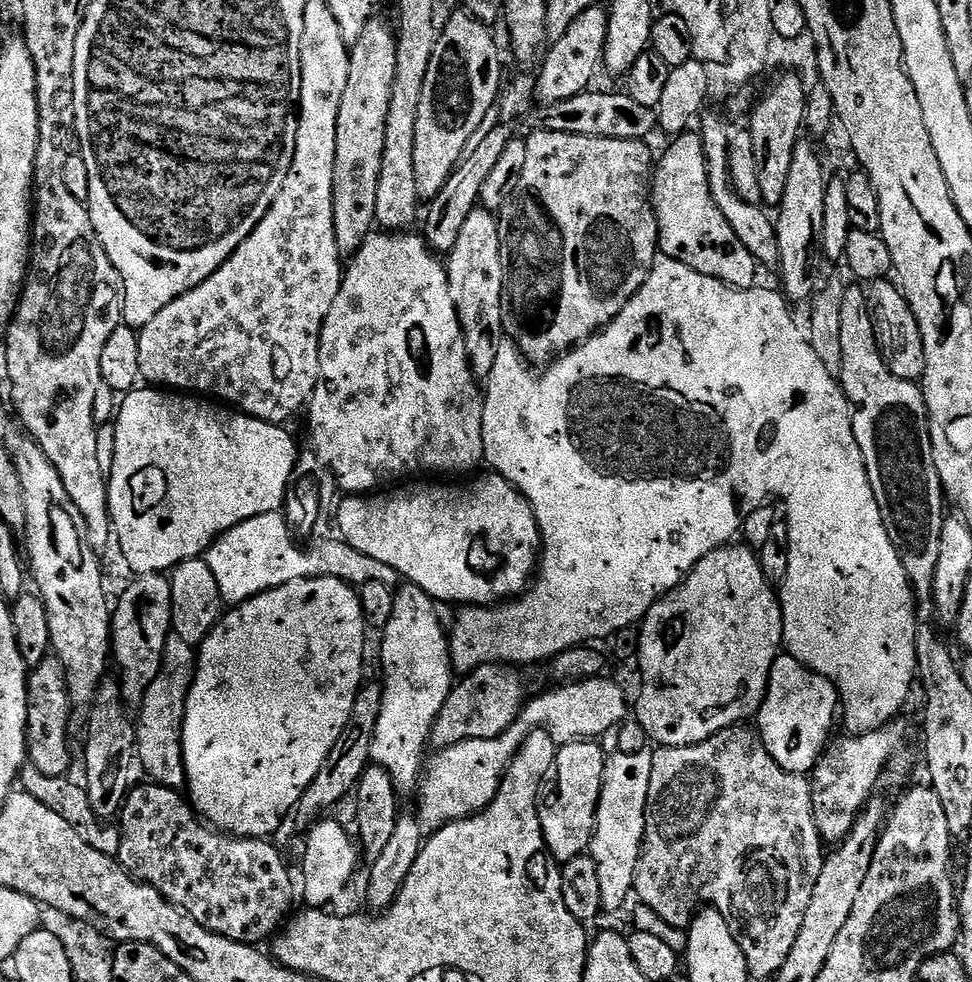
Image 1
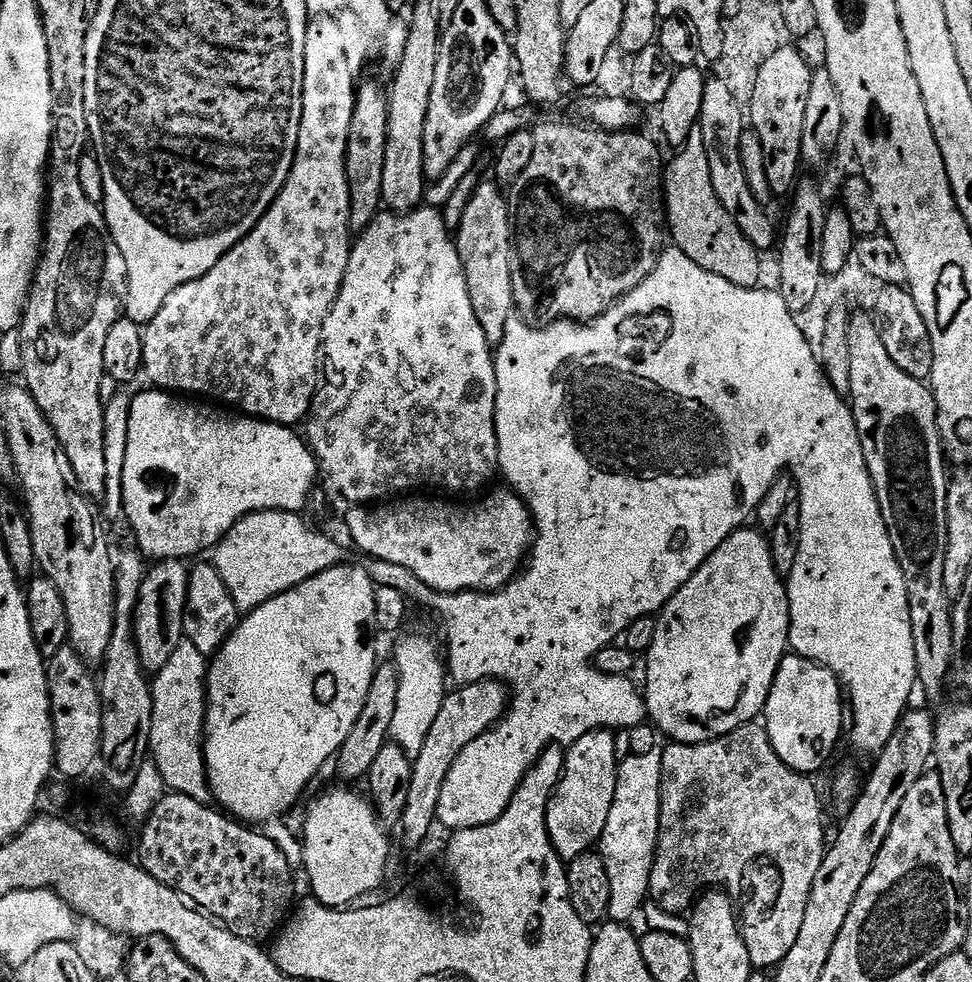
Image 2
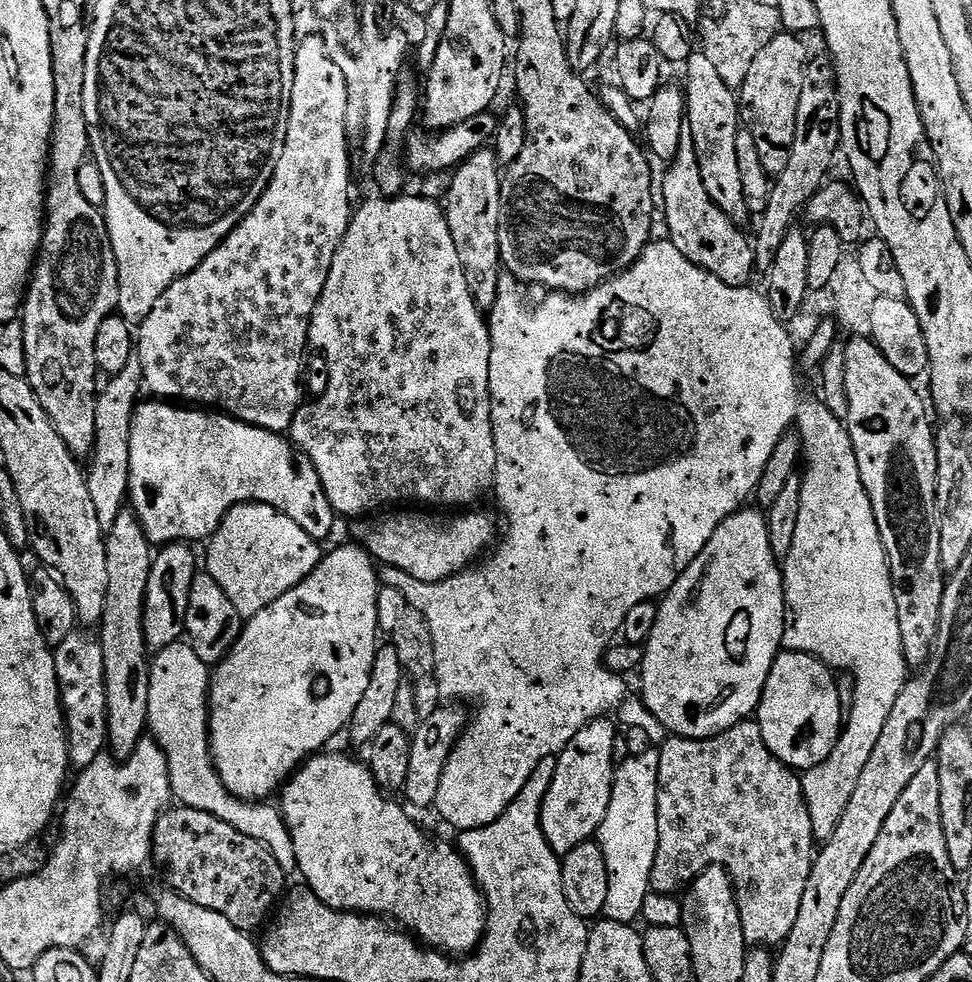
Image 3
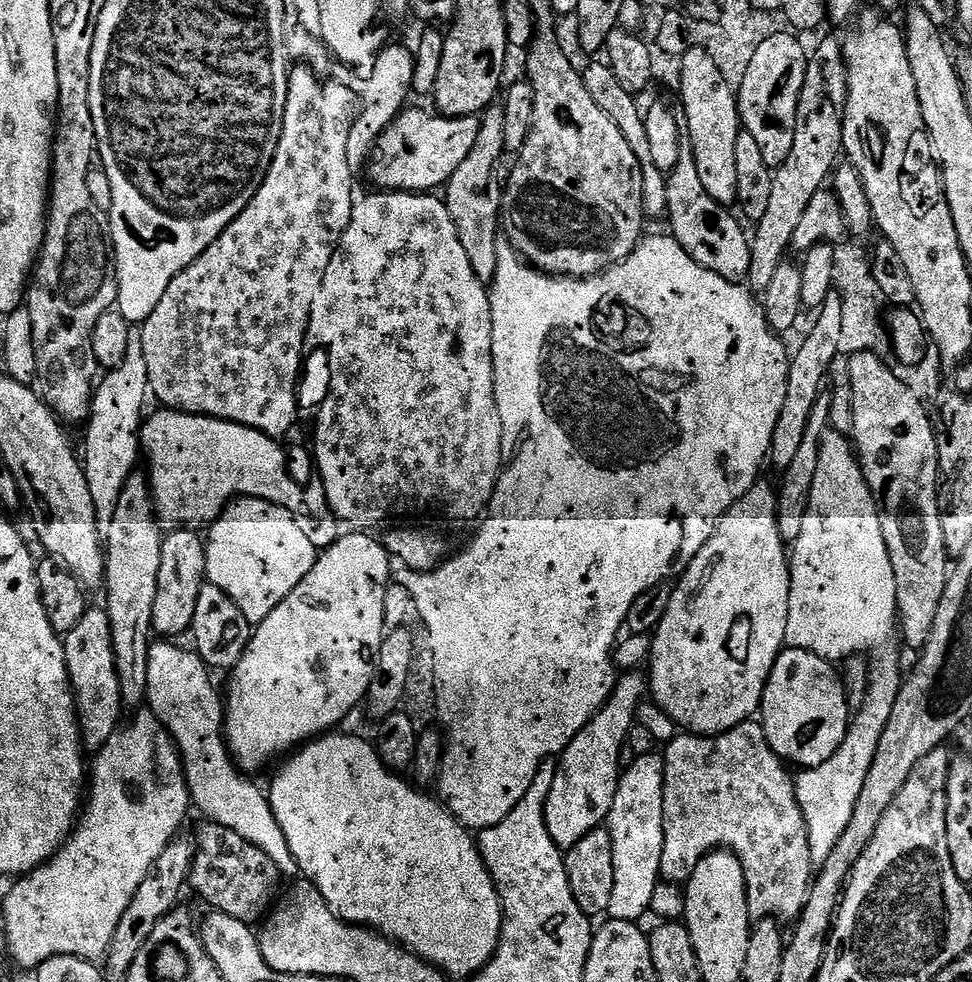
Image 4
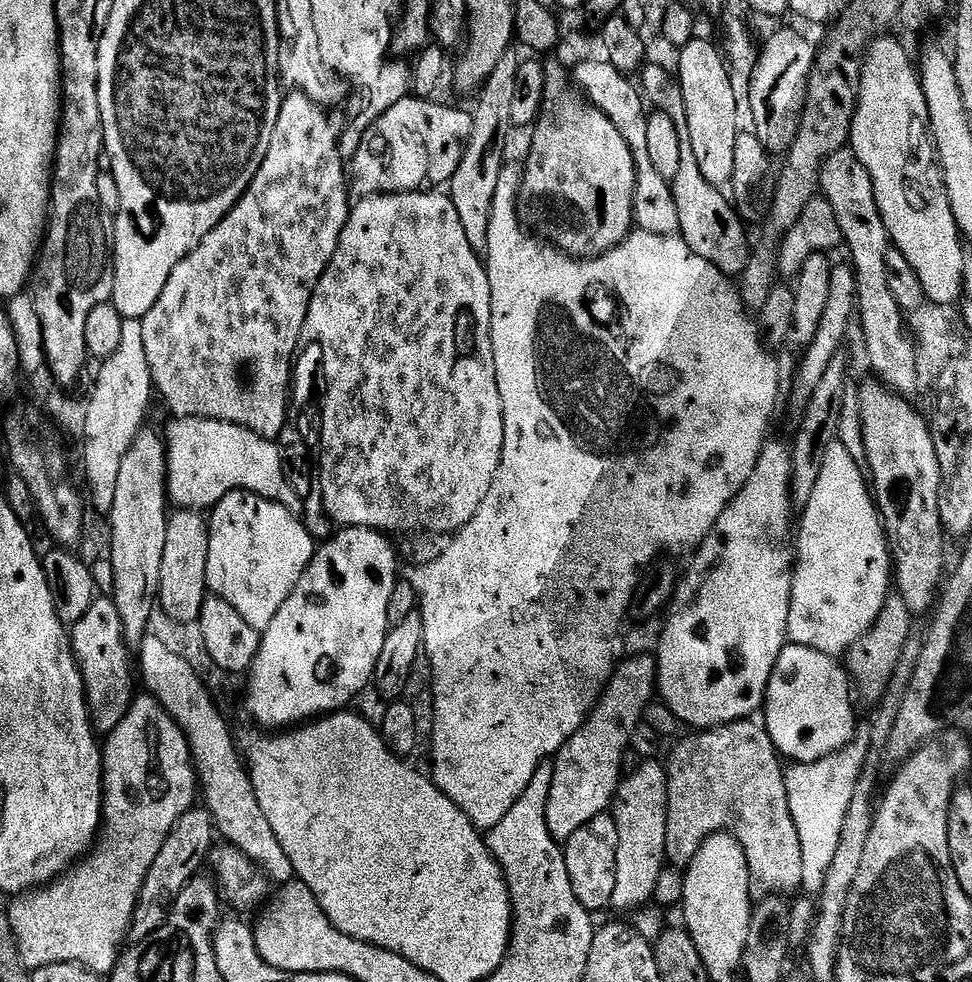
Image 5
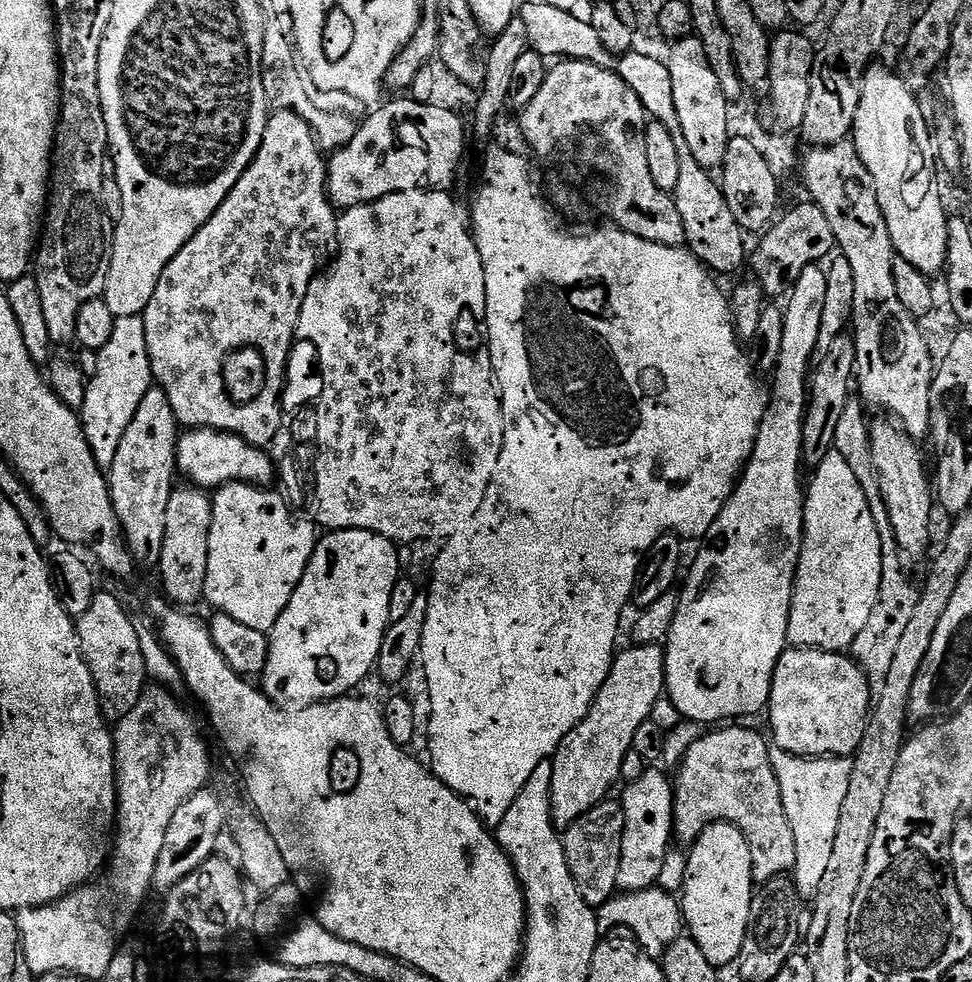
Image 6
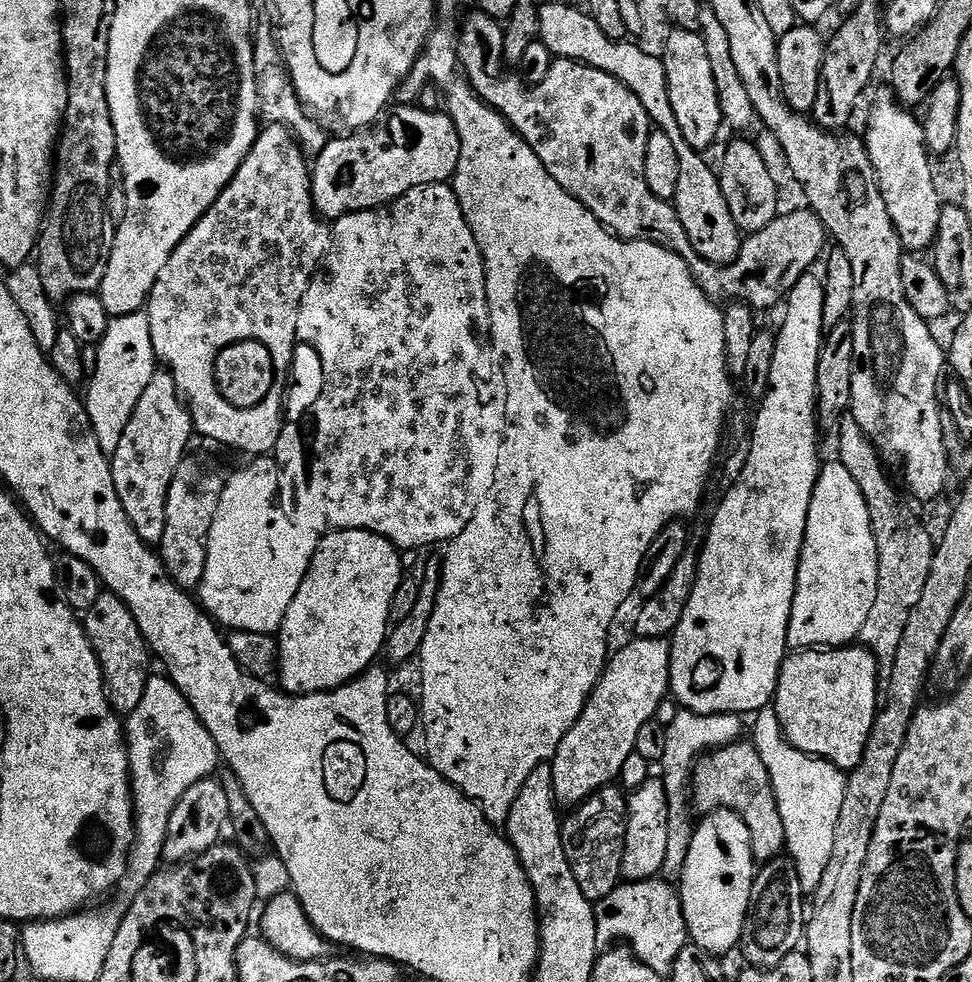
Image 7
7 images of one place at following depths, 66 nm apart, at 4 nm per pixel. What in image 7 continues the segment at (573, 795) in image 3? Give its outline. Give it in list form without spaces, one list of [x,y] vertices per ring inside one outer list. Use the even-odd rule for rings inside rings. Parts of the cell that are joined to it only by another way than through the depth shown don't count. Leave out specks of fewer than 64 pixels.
[[[632,638],[625,648],[611,653],[610,659],[604,666],[600,681],[594,686],[578,722],[570,726],[570,734],[562,738],[558,750],[551,758],[552,773],[554,774],[554,794],[557,805],[575,806],[588,800],[598,790],[615,785],[620,778],[622,766],[626,758],[635,752],[638,742],[638,730],[646,726],[648,720],[657,719],[660,704],[670,692],[670,658],[672,646],[667,639]]]

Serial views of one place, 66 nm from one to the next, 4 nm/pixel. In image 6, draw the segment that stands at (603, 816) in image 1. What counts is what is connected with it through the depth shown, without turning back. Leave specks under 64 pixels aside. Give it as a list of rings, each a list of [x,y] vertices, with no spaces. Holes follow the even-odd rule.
[[[656,766],[649,767],[638,778],[638,782],[627,785],[624,797],[624,833],[622,834],[622,858],[618,874],[617,889],[624,892],[641,892],[655,885],[658,873],[662,871],[662,862],[673,843],[672,830],[672,794],[673,781],[670,776]]]

